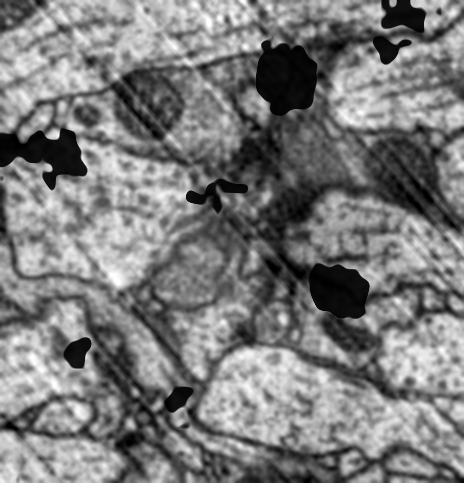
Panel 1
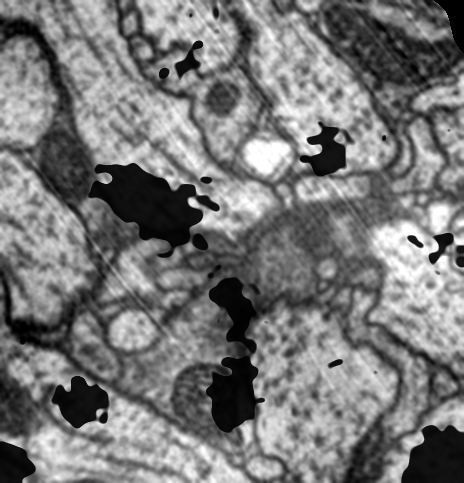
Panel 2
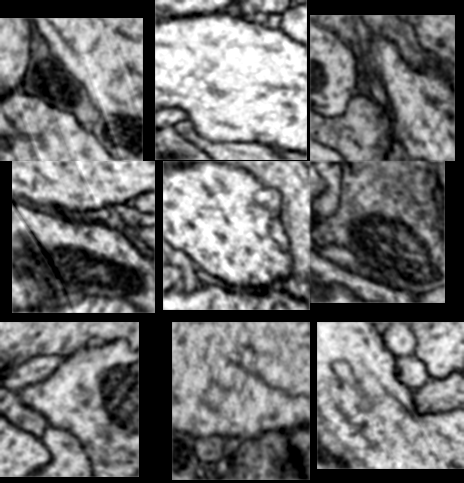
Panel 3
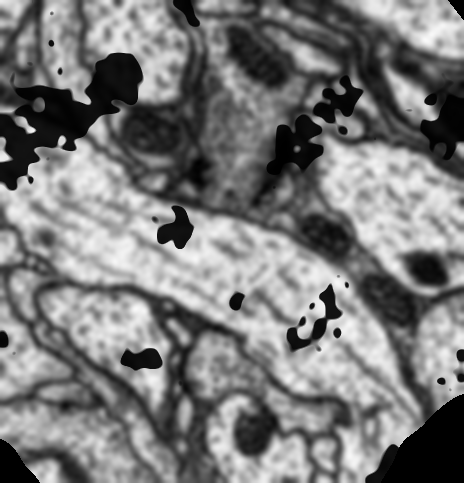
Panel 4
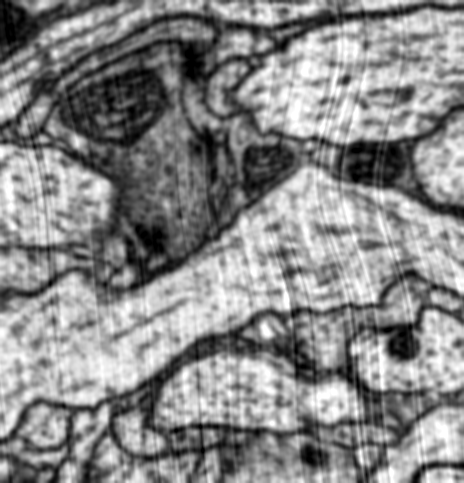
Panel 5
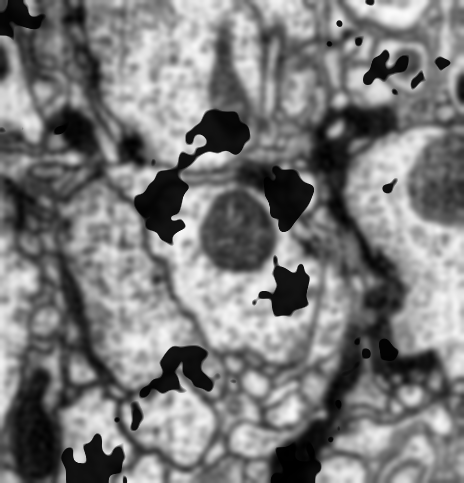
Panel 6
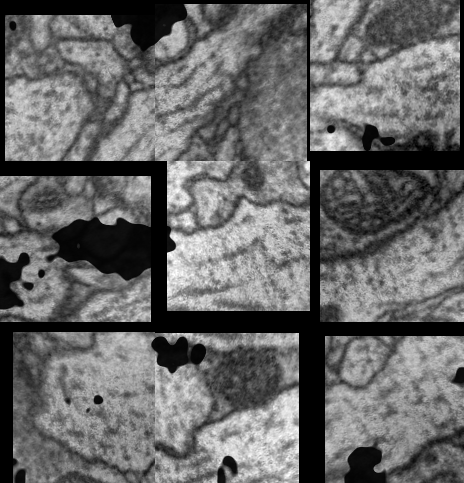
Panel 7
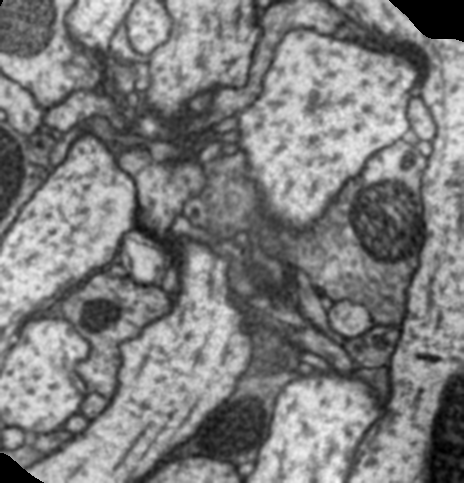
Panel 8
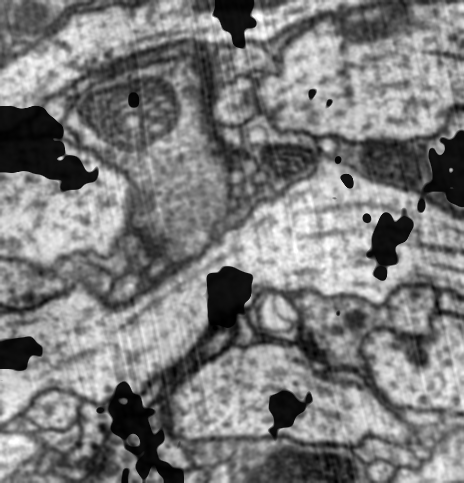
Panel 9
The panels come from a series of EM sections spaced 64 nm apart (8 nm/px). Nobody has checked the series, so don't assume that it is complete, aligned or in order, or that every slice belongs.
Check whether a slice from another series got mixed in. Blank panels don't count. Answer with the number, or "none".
6

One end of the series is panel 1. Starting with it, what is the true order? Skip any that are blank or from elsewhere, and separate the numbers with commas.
1, 8, 2, 7, 9, 5, 3, 4

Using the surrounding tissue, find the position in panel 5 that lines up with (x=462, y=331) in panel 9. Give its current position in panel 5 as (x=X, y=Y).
(x=451, y=323)

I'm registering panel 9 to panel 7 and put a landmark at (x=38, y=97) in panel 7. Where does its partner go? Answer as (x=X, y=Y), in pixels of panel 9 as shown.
(x=232, y=420)

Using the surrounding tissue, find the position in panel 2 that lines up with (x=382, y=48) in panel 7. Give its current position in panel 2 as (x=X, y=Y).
(x=321, y=28)

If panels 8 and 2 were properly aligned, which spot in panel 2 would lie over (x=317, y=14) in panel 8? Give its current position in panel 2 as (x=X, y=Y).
(x=404, y=411)

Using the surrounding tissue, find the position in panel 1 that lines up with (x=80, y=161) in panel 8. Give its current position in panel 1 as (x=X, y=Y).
(x=218, y=418)

